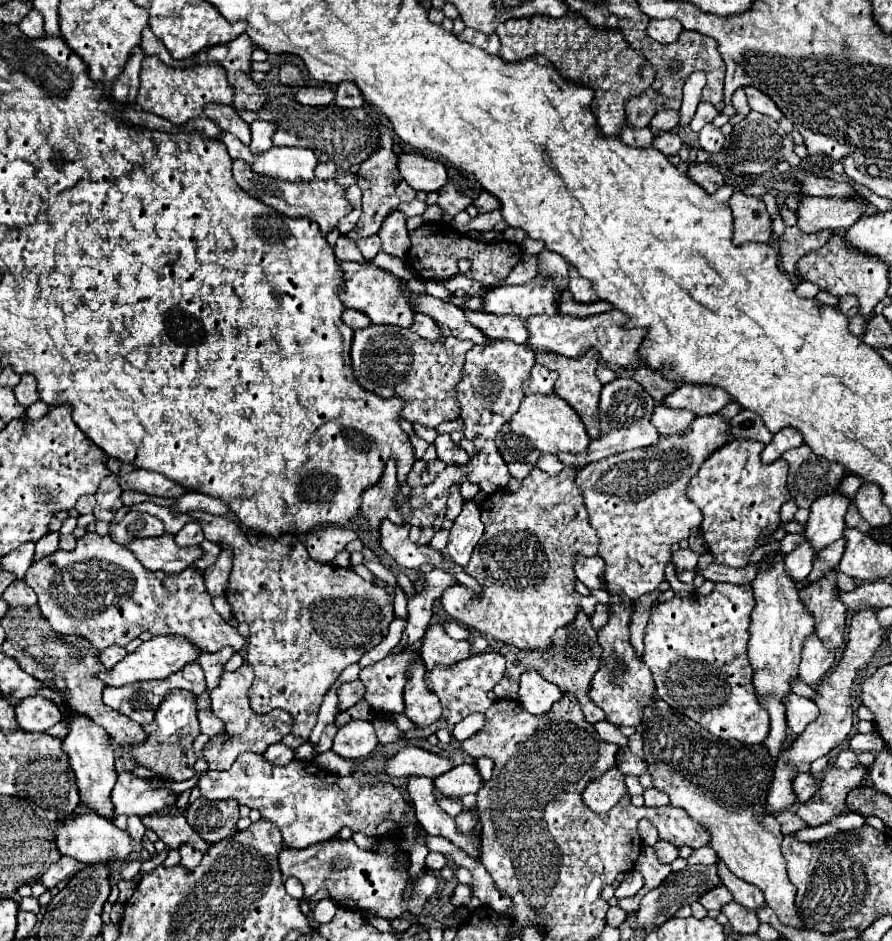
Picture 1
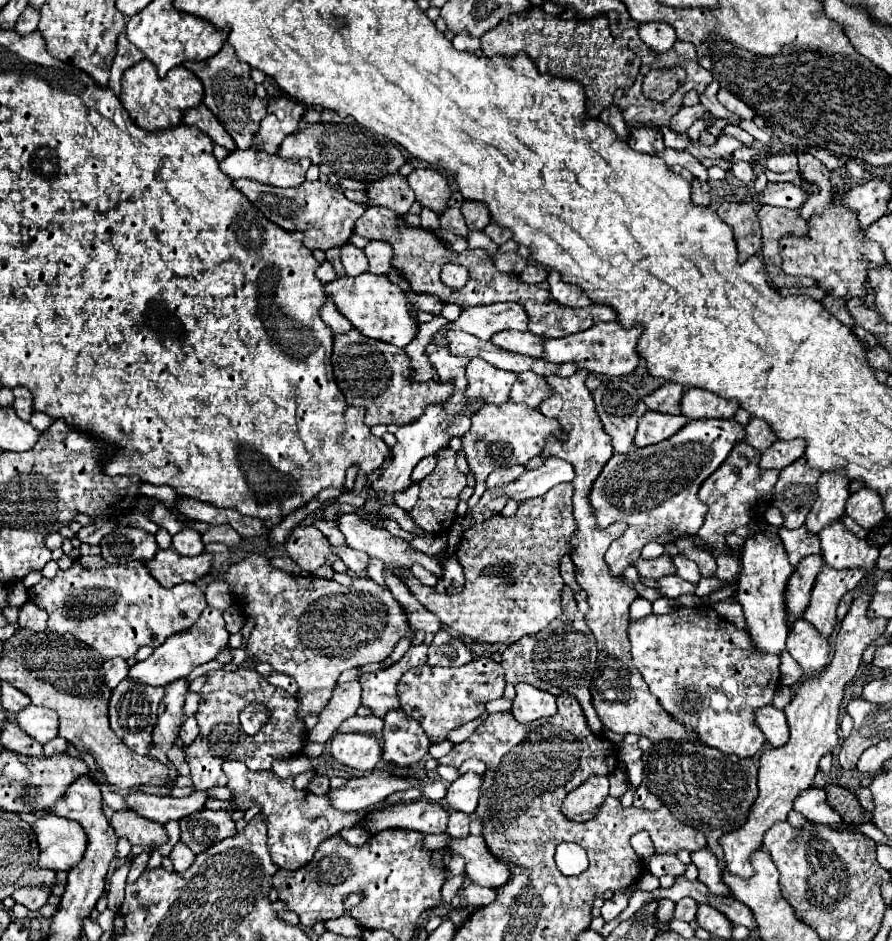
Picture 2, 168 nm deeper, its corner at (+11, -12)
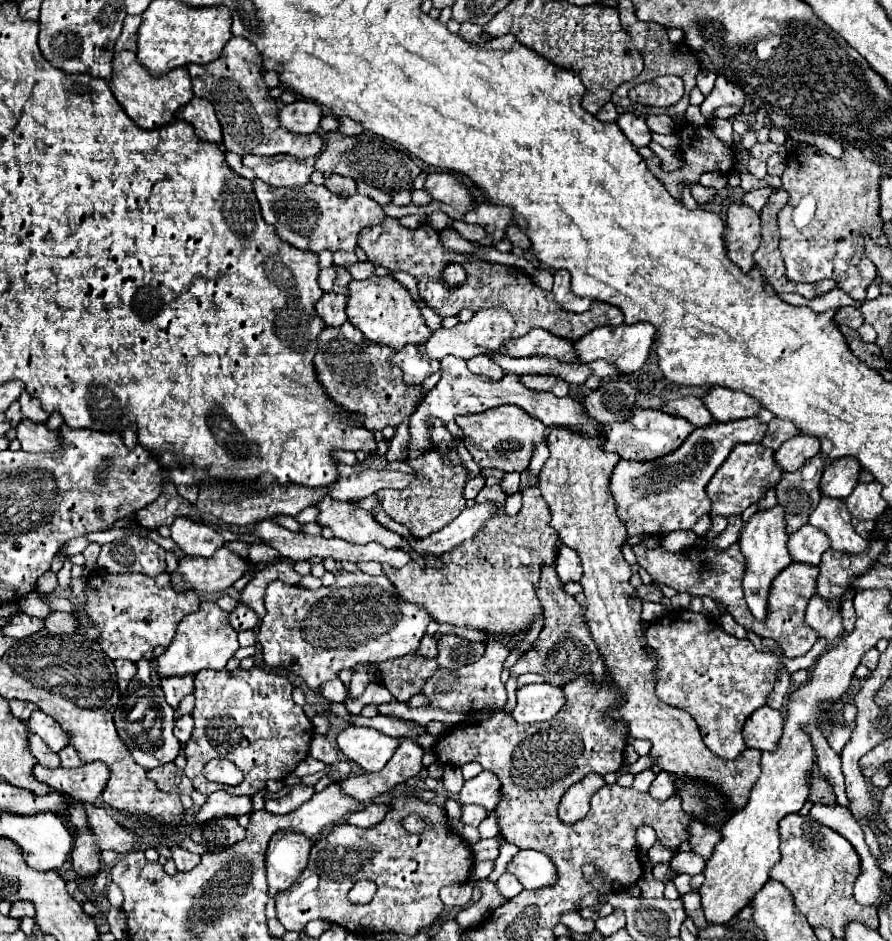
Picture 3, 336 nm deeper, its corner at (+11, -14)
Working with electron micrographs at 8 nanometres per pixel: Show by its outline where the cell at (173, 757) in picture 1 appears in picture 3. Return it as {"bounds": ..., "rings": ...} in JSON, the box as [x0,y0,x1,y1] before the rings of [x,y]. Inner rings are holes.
{"bounds":[161,676,193,710],"rings":[[[169,676],[169,680],[161,680],[161,688],[165,698],[173,710],[179,708],[179,702],[193,692],[193,676]]]}

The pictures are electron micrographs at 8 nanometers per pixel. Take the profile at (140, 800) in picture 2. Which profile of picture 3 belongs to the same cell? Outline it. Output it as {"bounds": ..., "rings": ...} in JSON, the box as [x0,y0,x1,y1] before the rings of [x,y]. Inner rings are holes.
{"bounds":[193,790,251,822],"rings":[[[217,790],[207,796],[207,802],[195,812],[193,822],[205,822],[219,816],[241,816],[251,812],[249,796],[233,796],[223,790]]]}

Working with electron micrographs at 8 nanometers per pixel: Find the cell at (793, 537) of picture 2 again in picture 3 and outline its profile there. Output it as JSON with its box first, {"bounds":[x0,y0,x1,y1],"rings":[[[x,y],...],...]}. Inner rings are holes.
{"bounds":[789,524,831,564],"rings":[[[811,524],[801,526],[797,532],[789,536],[789,554],[793,562],[819,564],[823,552],[829,550],[829,546],[831,546],[829,538]]]}

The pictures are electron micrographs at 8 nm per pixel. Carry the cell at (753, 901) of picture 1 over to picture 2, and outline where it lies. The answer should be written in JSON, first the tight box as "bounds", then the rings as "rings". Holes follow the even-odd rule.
{"bounds":[691,848,731,896],"rings":[[[701,848],[697,852],[691,852],[691,862],[697,866],[699,870],[699,880],[703,884],[707,884],[711,894],[717,896],[731,896],[729,888],[723,884],[721,880],[721,868],[719,868],[719,860],[717,856],[713,856],[713,852],[709,848]]]}

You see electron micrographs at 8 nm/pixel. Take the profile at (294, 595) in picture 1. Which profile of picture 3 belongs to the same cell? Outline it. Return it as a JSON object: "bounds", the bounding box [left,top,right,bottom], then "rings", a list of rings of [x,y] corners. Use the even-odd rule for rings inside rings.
{"bounds":[259,572,431,692],"rings":[[[337,572],[333,586],[307,590],[303,586],[289,586],[273,580],[265,590],[267,614],[259,626],[259,644],[263,646],[263,660],[273,670],[289,672],[291,676],[303,680],[303,684],[319,692],[321,684],[339,676],[345,668],[355,668],[357,664],[381,664],[389,658],[399,658],[417,650],[421,636],[425,634],[431,616],[425,608],[399,600],[401,596],[393,588],[387,576],[369,576],[365,572]]]}

